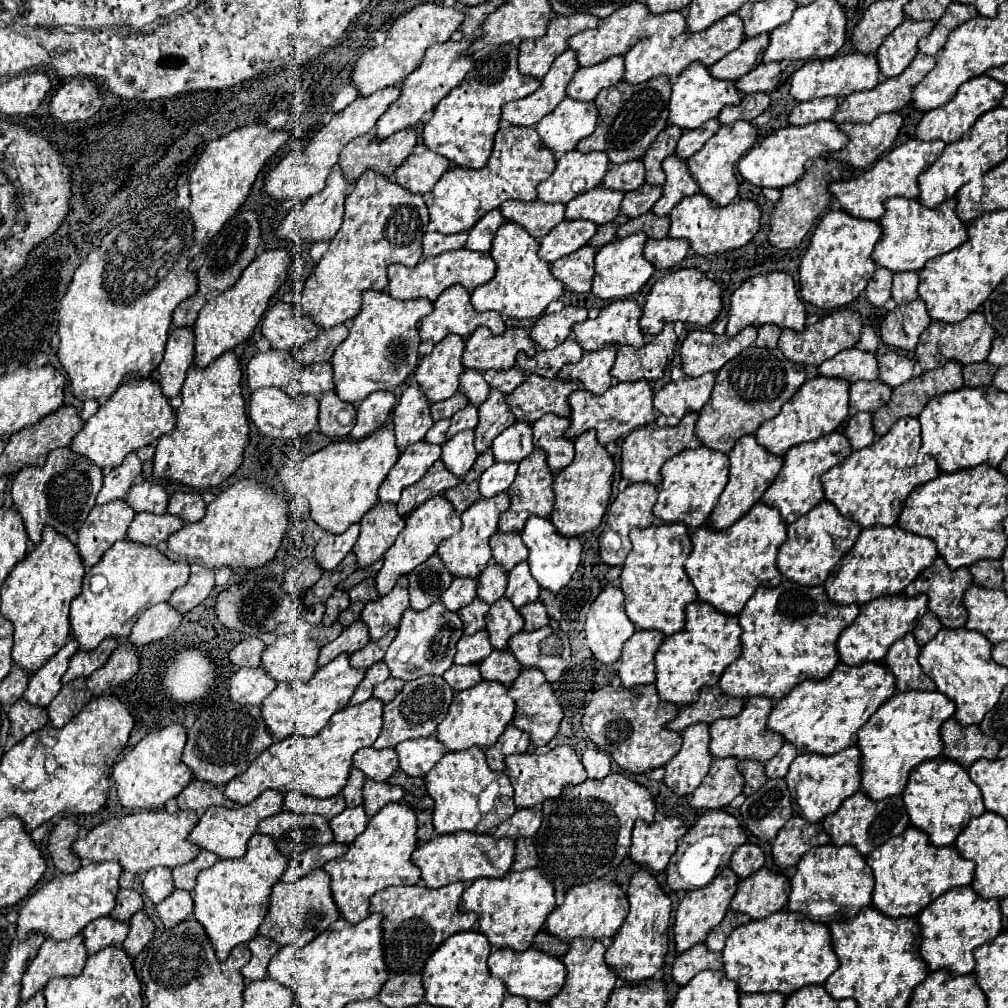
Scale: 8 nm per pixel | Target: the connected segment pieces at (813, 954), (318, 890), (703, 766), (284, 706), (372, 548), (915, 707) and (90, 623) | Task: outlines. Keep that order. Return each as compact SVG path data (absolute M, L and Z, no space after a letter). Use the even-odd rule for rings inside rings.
M786 909L736 927L726 939L722 955L726 977L736 981L738 989L744 993L778 991L790 995L804 985L822 985L838 967L828 925Z
M318 867L310 875L306 875L304 879L300 879L296 883L278 881L272 887L270 911L264 919L264 923L260 925L258 933L274 939L280 945L304 947L306 943L310 943L310 939L314 939L322 931L326 931L326 927L330 927L330 923L334 923L338 917L340 917L340 911L332 899L330 877L322 867Z
M696 723L684 729L682 749L666 763L664 783L678 795L692 793L712 765L710 731L706 723Z
M338 655L326 667L320 667L306 683L278 683L276 689L262 701L262 717L268 731L276 739L286 739L290 735L316 735L338 709L348 705L358 683L364 679L364 673L364 669L350 667L350 655Z
M378 503L374 505L364 519L360 521L360 537L354 545L354 553L358 557L358 567L370 567L376 559L384 555L384 551L396 541L398 533L404 529L404 519L398 515L396 505Z
M904 691L892 695L860 729L858 749L862 753L862 789L870 799L900 795L908 783L910 771L922 761L942 753L940 725L954 715L952 699L938 691Z
M130 539L114 543L106 555L92 569L88 569L82 593L72 601L72 637L84 651L98 647L98 643L110 635L116 639L128 637L140 613L160 601L168 601L172 591L182 587L188 577L190 563L172 563L172 559L166 559L166 555L154 545L134 543Z

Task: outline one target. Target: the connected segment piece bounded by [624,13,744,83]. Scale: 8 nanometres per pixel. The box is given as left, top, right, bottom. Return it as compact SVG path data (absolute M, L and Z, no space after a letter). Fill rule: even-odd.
M736 13L726 15L724 19L716 21L706 31L700 31L700 33L686 31L680 37L674 37L668 45L664 45L658 37L648 37L648 39L638 41L624 55L624 59L626 59L624 79L630 81L630 83L642 83L642 81L648 81L648 79L658 77L658 75L668 75L670 79L676 79L694 61L700 61L706 67L712 67L724 55L728 55L730 51L734 51L742 41L744 41L744 27L742 27L742 19Z

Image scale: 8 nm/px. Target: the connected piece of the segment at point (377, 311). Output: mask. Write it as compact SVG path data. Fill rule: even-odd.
M364 291L360 313L354 317L350 335L336 347L332 357L336 395L348 403L360 403L378 389L394 391L418 367L418 323L434 305L428 299L396 301L388 291Z

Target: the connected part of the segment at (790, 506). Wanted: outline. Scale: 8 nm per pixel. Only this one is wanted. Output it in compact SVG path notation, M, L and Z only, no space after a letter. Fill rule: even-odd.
M834 431L816 441L800 443L794 449L788 449L788 455L784 455L784 467L774 479L774 483L768 487L768 491L762 495L762 503L778 509L786 523L794 523L824 499L820 475L830 467L842 463L850 453L852 453L852 445L846 439L846 435L840 431Z

